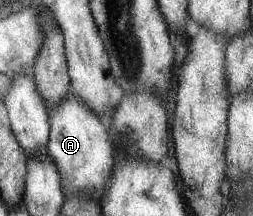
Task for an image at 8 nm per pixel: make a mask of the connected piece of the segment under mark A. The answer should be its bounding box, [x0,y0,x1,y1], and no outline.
[47,90,113,198]

